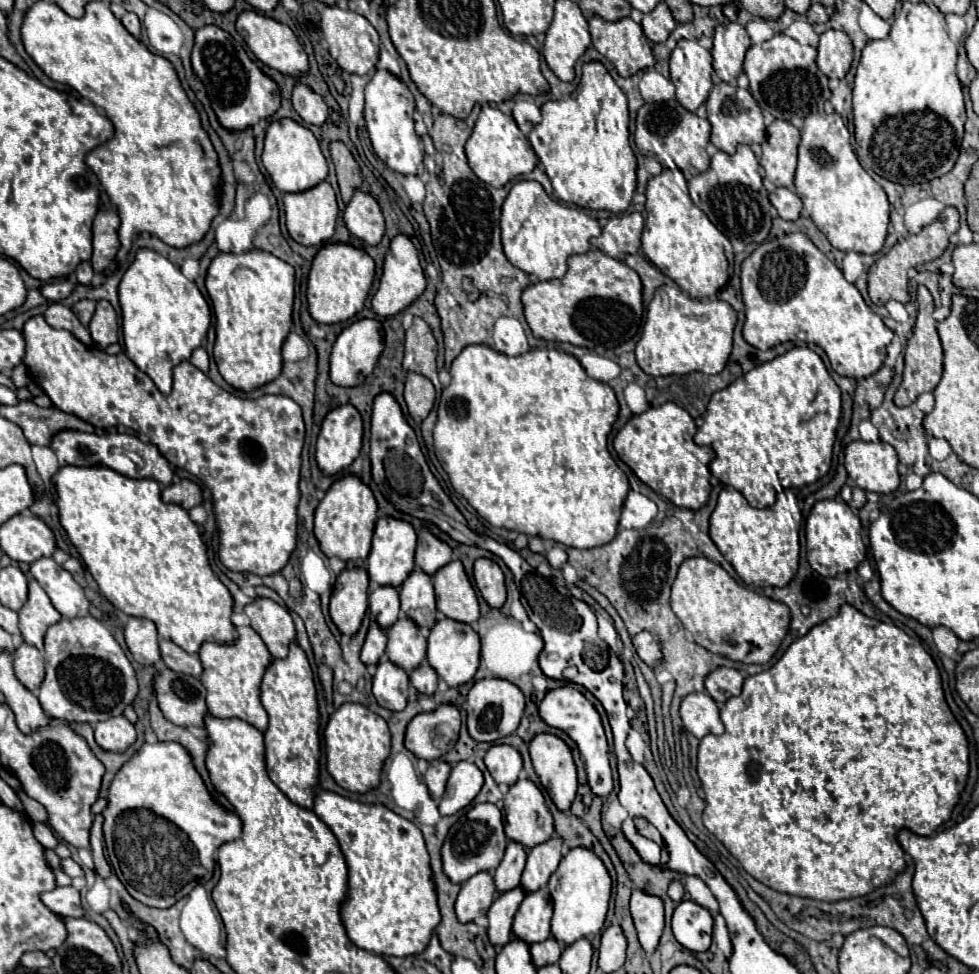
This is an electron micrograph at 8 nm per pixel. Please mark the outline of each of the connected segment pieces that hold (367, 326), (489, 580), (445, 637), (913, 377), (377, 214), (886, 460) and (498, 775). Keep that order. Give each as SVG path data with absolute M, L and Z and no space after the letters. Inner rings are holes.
M361 318L349 324L335 340L331 350L331 380L337 386L357 386L361 384L375 368L379 354L383 352L383 324L375 318Z
M489 558L475 560L475 584L491 608L501 608L505 602L505 578L497 562Z
M441 618L429 630L427 638L427 662L449 684L459 686L469 682L479 668L479 634L471 624L463 624L451 618Z
M919 286L919 290L917 290L917 306L919 306L917 324L913 330L913 338L909 338L907 350L905 350L903 384L899 386L899 390L895 394L895 404L899 408L911 406L917 400L917 396L923 392L933 392L943 376L943 346L941 346L941 340L937 334L937 320L933 318L935 304L933 304L931 292L925 286Z
M361 188L355 190L351 202L343 212L343 218L349 232L363 240L365 244L377 244L385 232L383 212L377 200Z
M857 440L845 448L845 468L849 480L867 492L895 492L901 482L897 466L897 452L889 444Z
M493 744L487 750L483 760L485 760L487 770L495 778L495 782L513 784L519 778L519 772L523 768L521 754L517 752L517 748L509 746L509 744Z

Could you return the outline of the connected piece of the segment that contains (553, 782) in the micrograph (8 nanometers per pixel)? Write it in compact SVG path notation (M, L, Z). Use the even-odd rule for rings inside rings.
M537 734L529 744L533 768L559 810L569 810L577 794L577 770L571 748L555 734Z

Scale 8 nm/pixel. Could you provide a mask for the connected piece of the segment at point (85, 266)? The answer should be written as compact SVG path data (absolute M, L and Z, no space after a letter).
M81 262L81 264L77 266L75 276L77 276L77 282L79 282L79 284L89 286L89 284L91 284L91 278L93 278L93 268L91 268L91 264L89 264L89 262Z

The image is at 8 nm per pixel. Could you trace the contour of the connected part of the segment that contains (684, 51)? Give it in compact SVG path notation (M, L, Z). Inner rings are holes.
M679 40L673 54L671 54L671 80L673 80L675 90L677 90L677 100L689 112L695 112L709 96L709 90L713 86L713 82L711 82L711 74L713 74L711 62L713 62L711 52L703 46L699 46L697 42L693 42L693 40Z

